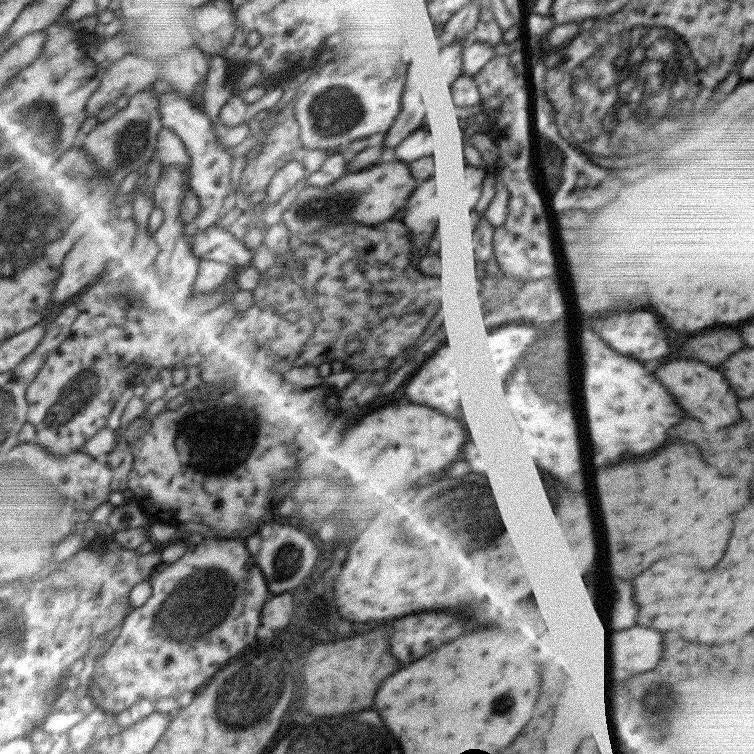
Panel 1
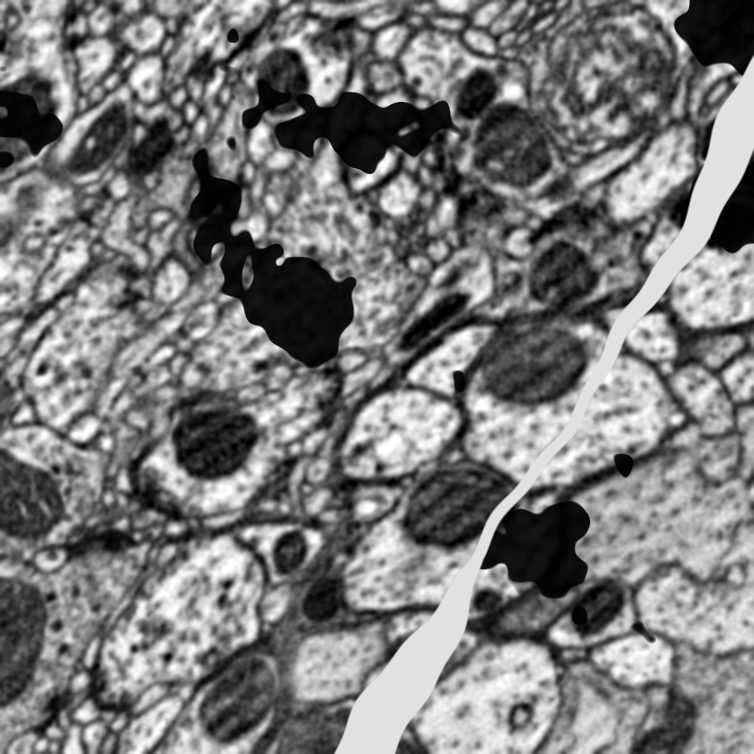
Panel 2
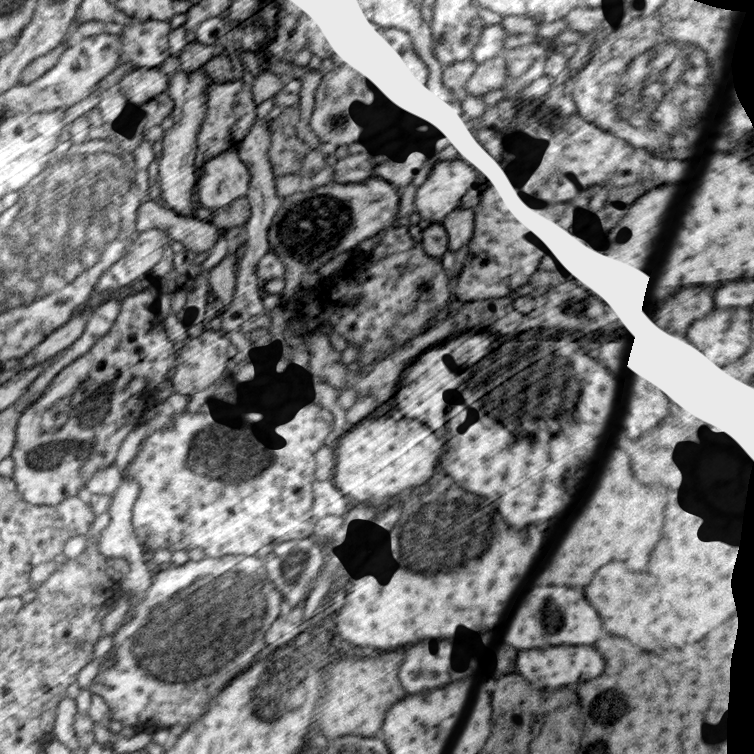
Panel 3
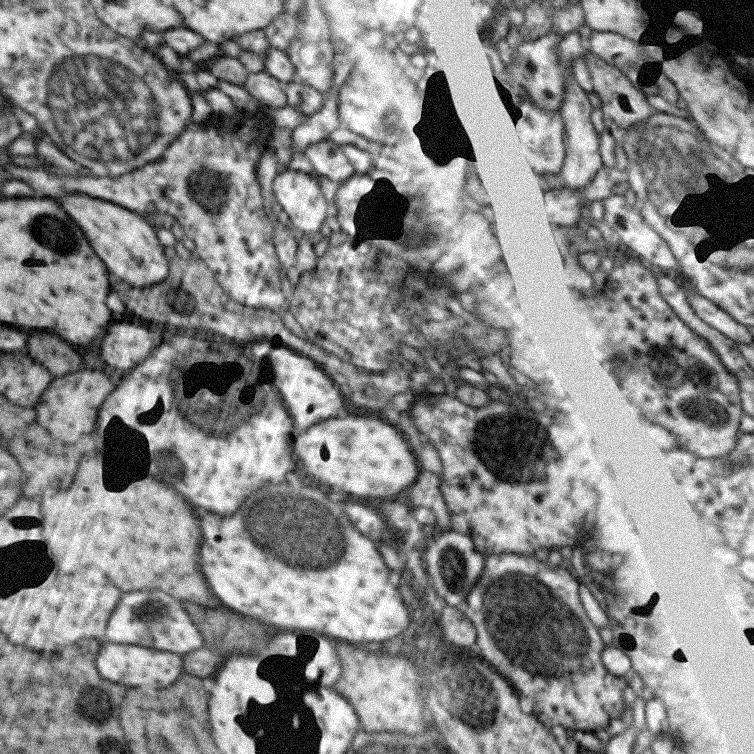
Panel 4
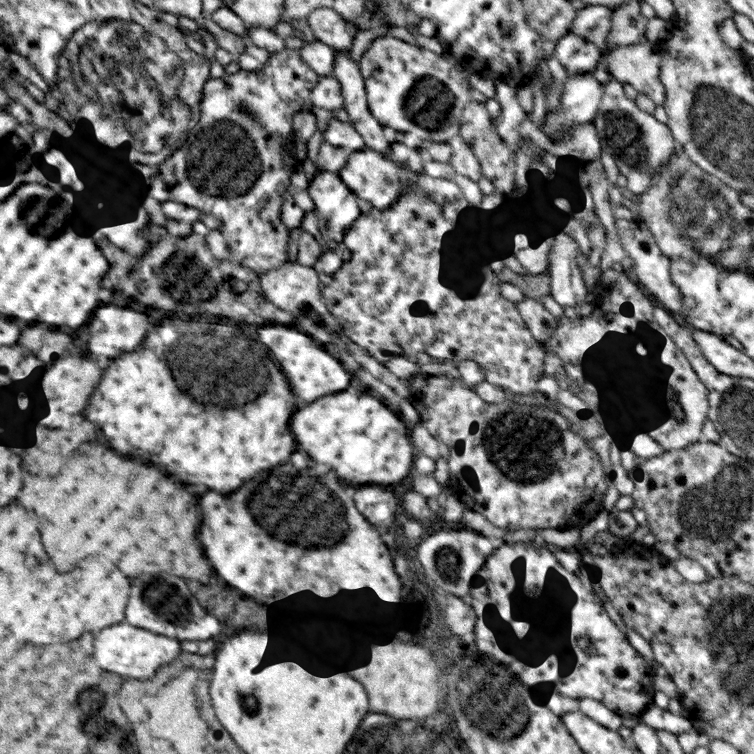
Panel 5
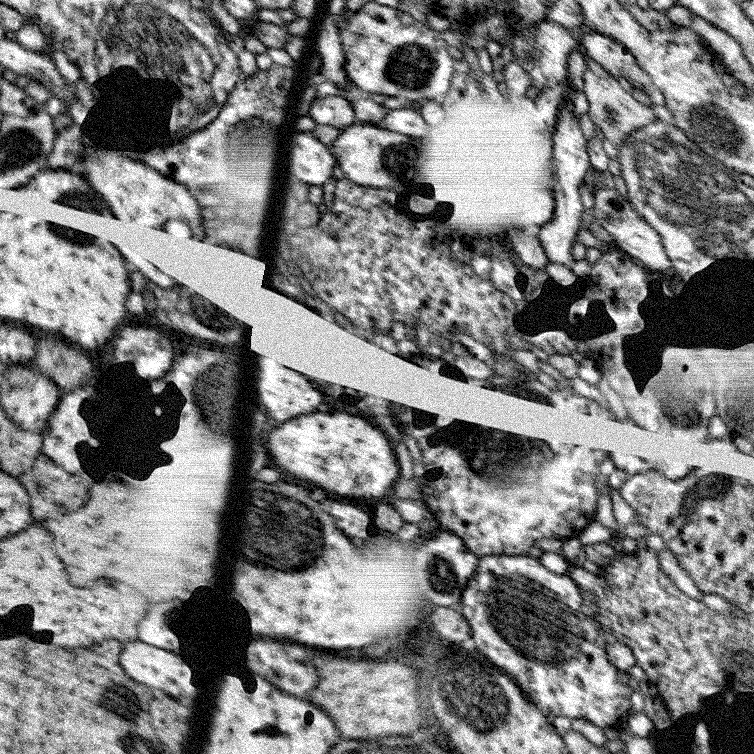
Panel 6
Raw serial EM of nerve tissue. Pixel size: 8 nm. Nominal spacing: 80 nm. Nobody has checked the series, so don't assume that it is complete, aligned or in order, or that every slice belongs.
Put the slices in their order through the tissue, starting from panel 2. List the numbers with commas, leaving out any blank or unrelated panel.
2, 5, 1, 6, 4, 3

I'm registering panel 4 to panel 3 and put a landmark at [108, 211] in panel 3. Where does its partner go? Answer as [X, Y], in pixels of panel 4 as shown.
[652, 181]

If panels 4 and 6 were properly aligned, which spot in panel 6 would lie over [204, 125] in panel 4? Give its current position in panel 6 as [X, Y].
[254, 91]

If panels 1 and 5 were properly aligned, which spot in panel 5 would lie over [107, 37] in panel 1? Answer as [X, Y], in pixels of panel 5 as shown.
[646, 28]

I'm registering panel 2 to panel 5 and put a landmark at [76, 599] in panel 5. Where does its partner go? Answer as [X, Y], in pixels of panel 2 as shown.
[689, 606]

